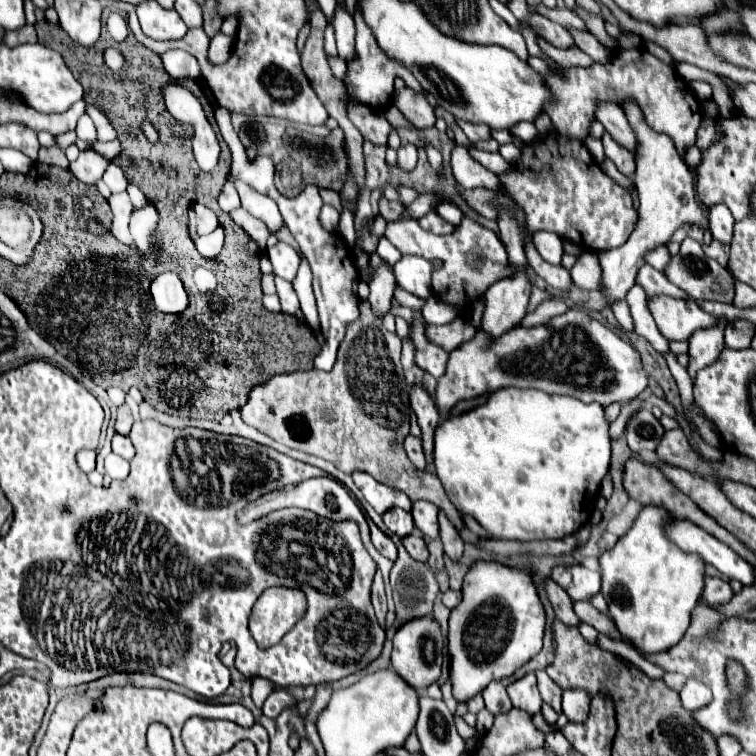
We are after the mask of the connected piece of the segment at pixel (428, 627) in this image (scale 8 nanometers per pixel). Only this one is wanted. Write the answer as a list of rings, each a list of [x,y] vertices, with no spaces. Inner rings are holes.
[[[416,618],[414,622],[406,622],[406,626],[398,628],[394,636],[392,668],[408,686],[414,686],[418,692],[426,692],[426,688],[440,676],[442,652],[444,652],[444,638],[438,624],[428,618]]]

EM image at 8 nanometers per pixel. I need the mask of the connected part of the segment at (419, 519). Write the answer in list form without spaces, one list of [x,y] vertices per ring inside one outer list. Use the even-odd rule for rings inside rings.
[[[414,502],[412,506],[412,516],[416,528],[428,536],[428,538],[438,538],[440,526],[438,526],[438,508],[430,502]]]

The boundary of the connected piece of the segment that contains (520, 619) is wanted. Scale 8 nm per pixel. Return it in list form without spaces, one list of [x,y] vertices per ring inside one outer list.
[[[474,562],[464,576],[462,602],[448,620],[450,684],[458,702],[480,694],[490,680],[512,676],[542,648],[544,608],[526,568],[510,568],[498,562]]]

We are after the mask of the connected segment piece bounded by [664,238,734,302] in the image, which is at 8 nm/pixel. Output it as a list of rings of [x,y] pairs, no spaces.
[[[686,238],[682,242],[682,250],[672,258],[672,262],[664,270],[664,274],[668,276],[670,282],[674,282],[682,290],[686,290],[692,298],[716,300],[716,302],[732,302],[732,298],[734,298],[734,278],[716,260],[704,256],[702,246],[692,238]]]

